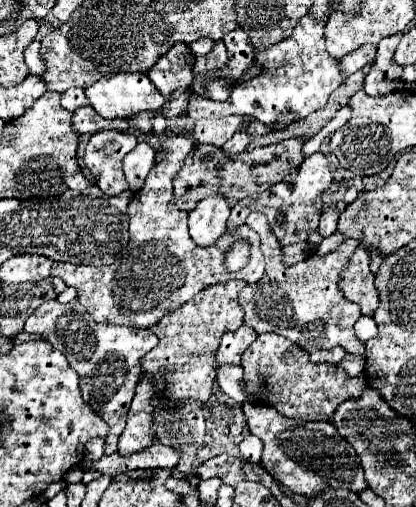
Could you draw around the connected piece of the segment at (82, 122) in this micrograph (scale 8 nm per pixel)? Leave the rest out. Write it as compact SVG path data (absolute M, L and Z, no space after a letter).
M80 107L74 111L72 117L72 127L76 135L84 135L84 133L96 133L96 131L104 131L104 129L116 129L116 131L126 131L128 129L128 121L104 121L98 113L94 113L94 109L88 107Z

